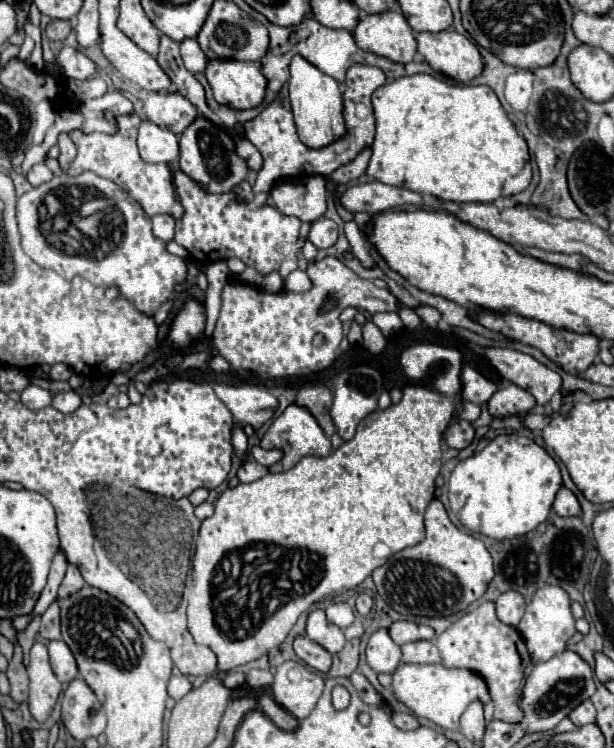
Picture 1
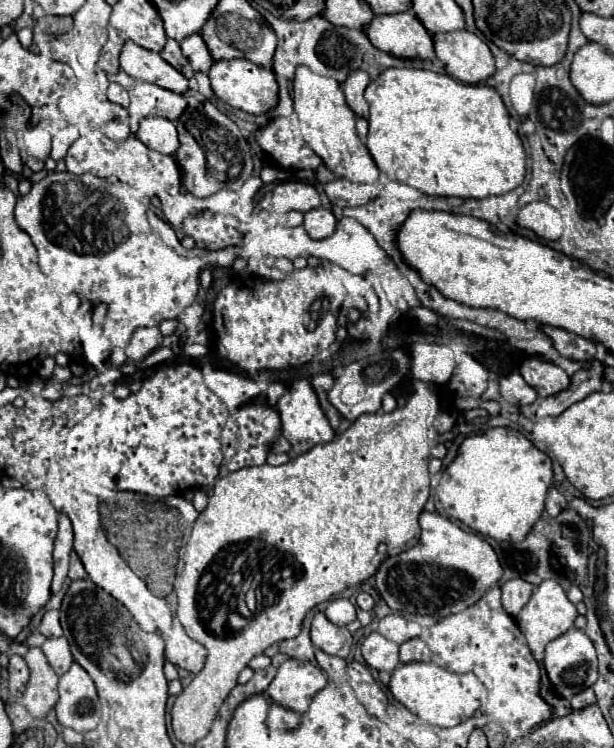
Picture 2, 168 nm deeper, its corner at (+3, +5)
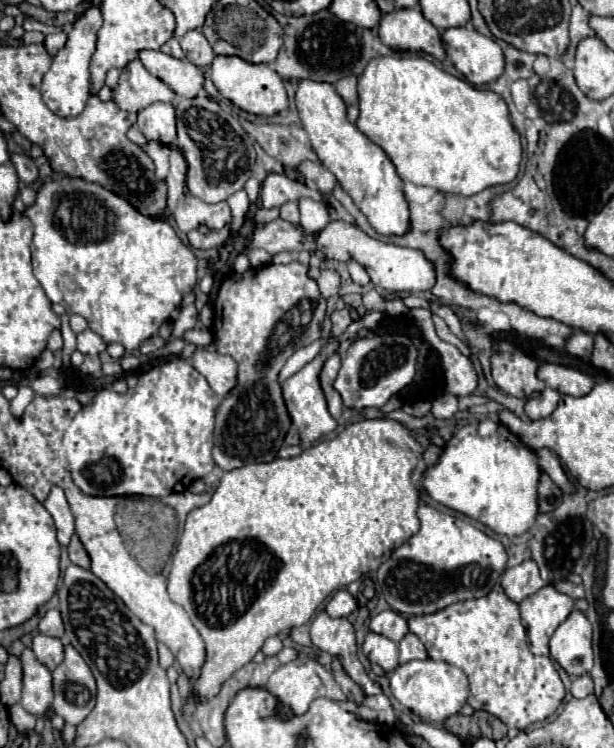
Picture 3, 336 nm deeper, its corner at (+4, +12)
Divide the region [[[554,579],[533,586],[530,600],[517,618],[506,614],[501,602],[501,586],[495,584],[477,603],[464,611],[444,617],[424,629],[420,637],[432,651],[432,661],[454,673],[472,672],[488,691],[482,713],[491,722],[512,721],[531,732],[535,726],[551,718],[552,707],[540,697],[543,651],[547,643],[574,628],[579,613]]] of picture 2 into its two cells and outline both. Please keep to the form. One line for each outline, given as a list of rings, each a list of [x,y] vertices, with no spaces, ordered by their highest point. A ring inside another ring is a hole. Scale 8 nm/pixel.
[[[546,579],[545,582],[533,586],[530,600],[520,610],[516,620],[528,648],[531,649],[531,654],[534,654],[537,661],[541,663],[547,643],[574,628],[573,624],[579,615],[576,610],[576,606],[568,600],[564,588],[555,583],[554,579]]]
[[[493,585],[471,607],[433,624],[420,634],[432,651],[433,663],[454,673],[472,672],[478,677],[488,691],[482,713],[491,722],[504,724],[512,721],[531,732],[535,726],[551,718],[552,707],[539,694],[542,666],[531,654],[517,620],[504,611],[501,586]]]

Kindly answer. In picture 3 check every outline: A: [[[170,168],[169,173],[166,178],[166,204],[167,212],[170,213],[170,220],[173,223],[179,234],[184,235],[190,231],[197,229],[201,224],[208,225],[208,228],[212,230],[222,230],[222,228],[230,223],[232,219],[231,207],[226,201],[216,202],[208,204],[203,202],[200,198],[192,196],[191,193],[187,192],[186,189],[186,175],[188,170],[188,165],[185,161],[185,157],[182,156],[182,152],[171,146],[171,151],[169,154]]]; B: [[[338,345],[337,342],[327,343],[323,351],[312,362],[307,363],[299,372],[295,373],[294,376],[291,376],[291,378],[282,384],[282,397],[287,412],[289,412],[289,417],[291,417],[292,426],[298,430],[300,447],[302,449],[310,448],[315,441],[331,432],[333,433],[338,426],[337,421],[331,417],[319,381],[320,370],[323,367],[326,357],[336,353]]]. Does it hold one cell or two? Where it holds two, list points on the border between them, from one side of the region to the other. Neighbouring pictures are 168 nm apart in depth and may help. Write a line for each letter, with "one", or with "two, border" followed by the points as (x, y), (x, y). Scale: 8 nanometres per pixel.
A: one
B: one

